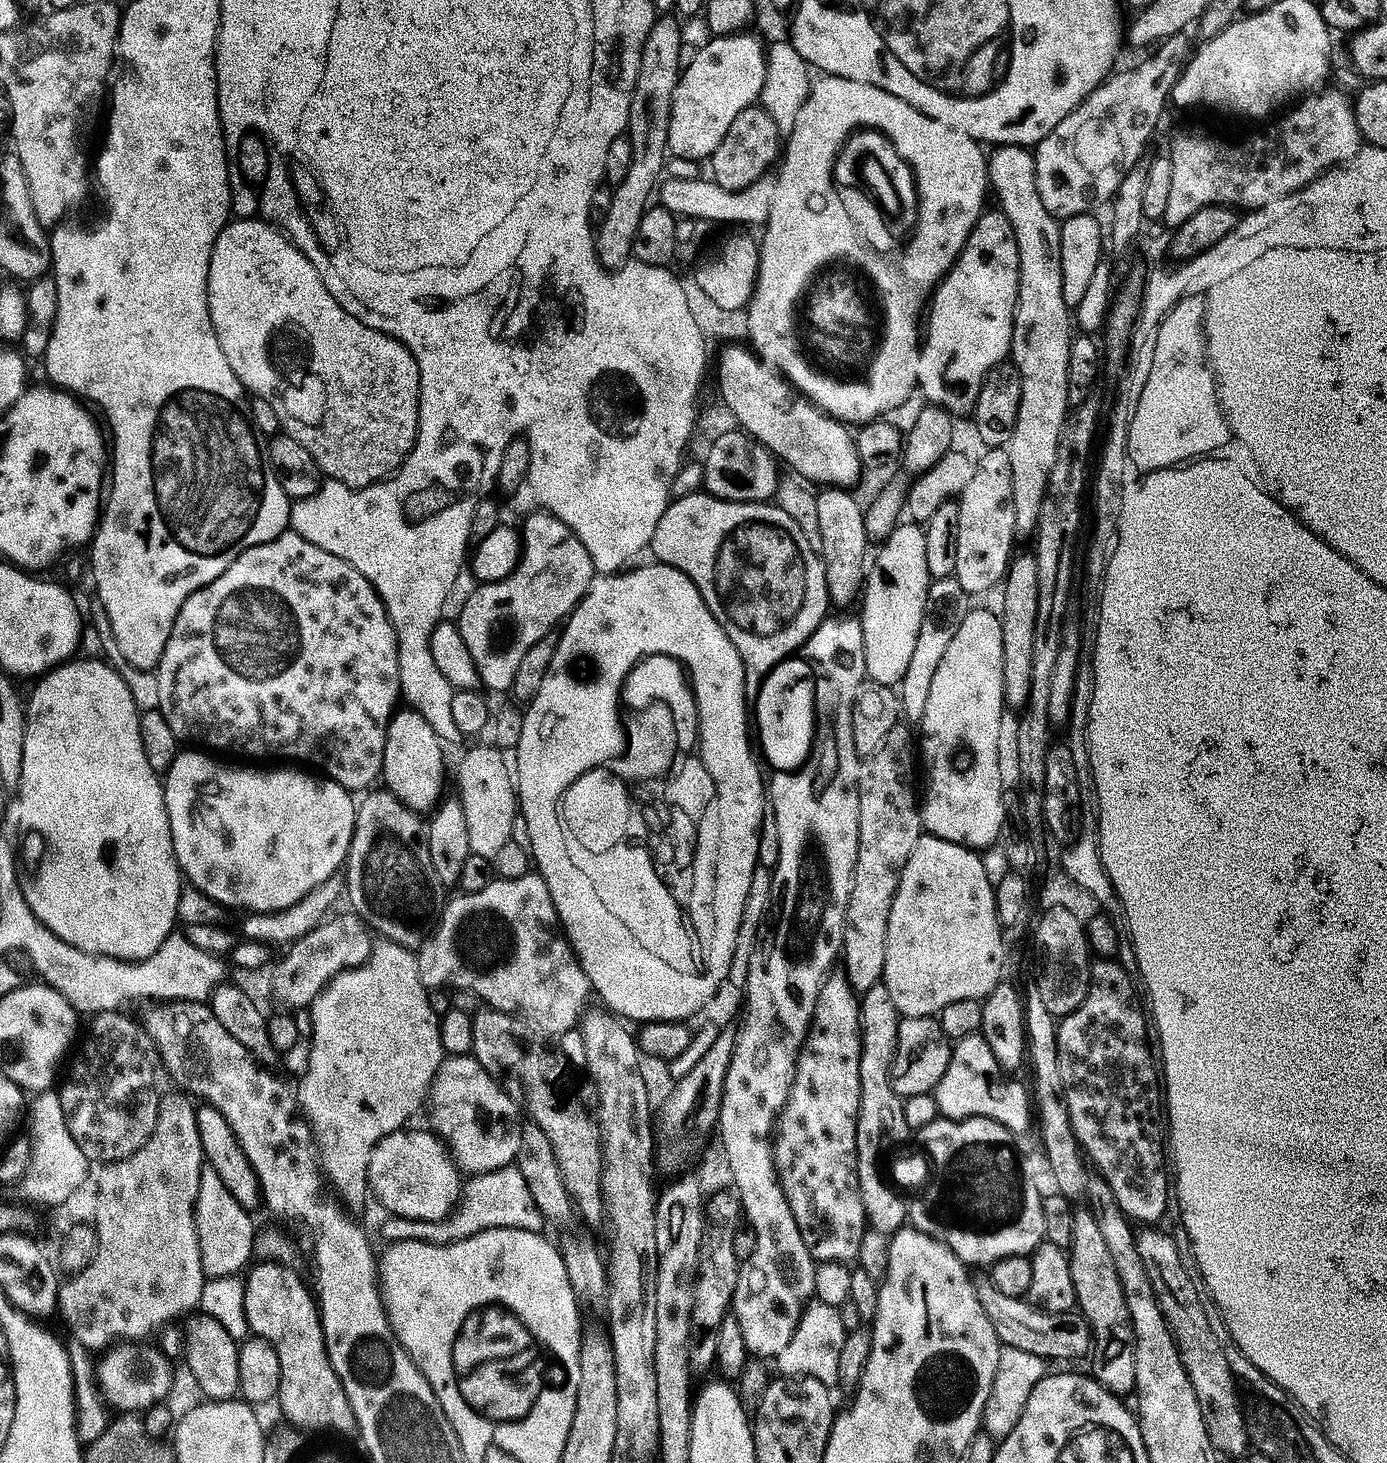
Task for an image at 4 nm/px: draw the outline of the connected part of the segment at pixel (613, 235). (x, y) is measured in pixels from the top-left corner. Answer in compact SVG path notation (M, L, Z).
M666 14L657 19L643 47L638 82L631 100L628 136L633 144L633 162L624 181L615 187L604 224L597 233L597 255L608 270L620 270L629 263L641 220L651 203L650 196L657 191L668 159L669 122L673 112L673 98L684 66L681 21Z

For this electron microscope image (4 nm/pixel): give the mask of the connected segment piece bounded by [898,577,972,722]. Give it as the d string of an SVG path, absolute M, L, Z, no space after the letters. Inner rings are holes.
M953 577L937 579L929 585L927 608L924 611L922 630L919 631L917 649L914 650L910 670L906 670L906 678L899 685L898 692L902 697L902 712L916 722L923 721L926 703L929 702L930 686L934 675L945 657L946 650L953 641L953 635L961 628L962 622L972 610L969 595L961 588L961 584Z

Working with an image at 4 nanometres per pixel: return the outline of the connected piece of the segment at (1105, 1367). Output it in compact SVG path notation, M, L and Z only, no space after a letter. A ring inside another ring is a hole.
M1091 1211L1076 1212L1072 1217L1073 1240L1070 1247L1070 1272L1074 1278L1076 1302L1079 1311L1088 1319L1094 1337L1094 1355L1091 1357L1091 1375L1108 1392L1128 1398L1135 1393L1137 1379L1137 1357L1135 1327L1118 1269L1114 1264L1102 1231Z

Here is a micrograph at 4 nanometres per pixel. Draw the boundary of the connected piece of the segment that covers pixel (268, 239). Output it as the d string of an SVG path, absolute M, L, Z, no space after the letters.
M260 218L240 220L237 224L236 221L229 223L212 250L212 265L208 275L208 309L212 311L212 325L216 328L216 337L226 354L226 362L230 362L240 383L253 397L265 399L274 406L281 429L311 454L327 479L337 480L348 488L359 490L369 488L371 484L379 484L403 468L404 461L416 445L416 435L420 433L420 368L416 364L416 357L399 340L375 327L358 322L349 312L344 311L326 290L319 270L309 262L305 253L292 244L283 231Z

